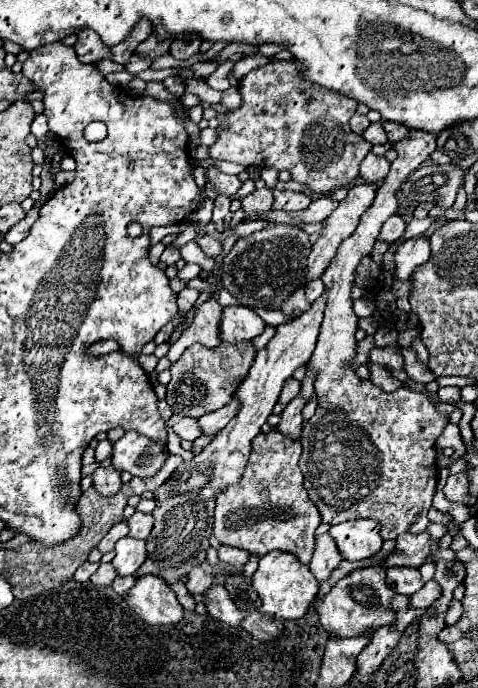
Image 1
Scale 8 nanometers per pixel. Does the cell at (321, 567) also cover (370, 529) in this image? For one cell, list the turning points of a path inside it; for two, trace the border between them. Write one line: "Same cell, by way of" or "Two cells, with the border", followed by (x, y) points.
Two cells, with the border (328, 533), (334, 539), (337, 549), (340, 551), (340, 554), (342, 555), (343, 559)

